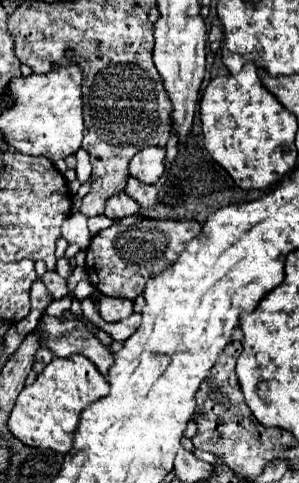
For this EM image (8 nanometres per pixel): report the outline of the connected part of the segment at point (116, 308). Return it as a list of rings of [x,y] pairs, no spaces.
[[[100,296],[100,316],[106,322],[120,322],[132,314],[132,302],[124,298],[114,298],[114,296]]]

